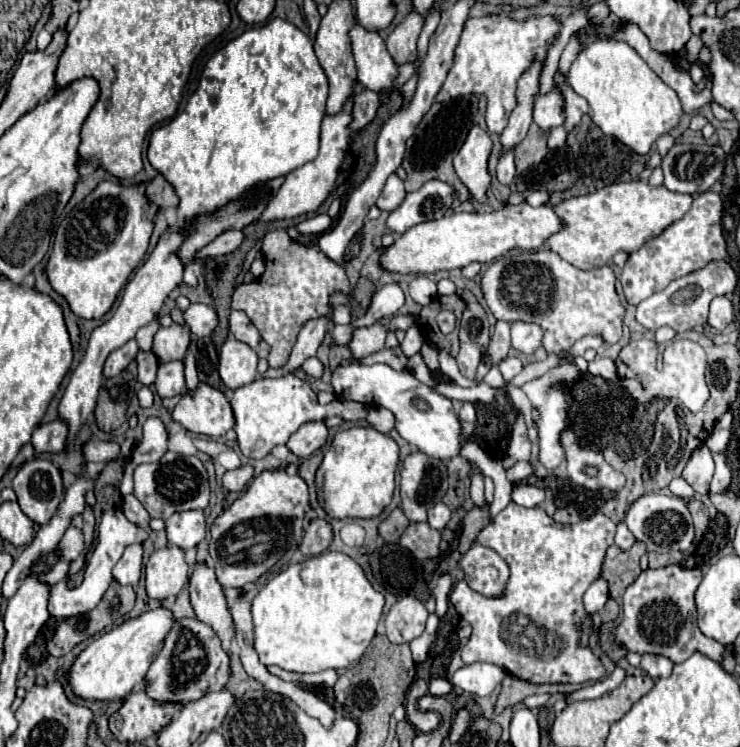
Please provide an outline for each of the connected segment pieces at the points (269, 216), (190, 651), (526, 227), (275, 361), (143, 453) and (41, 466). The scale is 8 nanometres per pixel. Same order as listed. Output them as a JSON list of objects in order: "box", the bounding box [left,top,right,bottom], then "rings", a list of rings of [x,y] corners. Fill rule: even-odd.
[{"box":[263,79,365,221],"rings":[[[355,79],[353,81],[353,91],[349,95],[349,99],[345,101],[343,109],[335,115],[323,115],[323,123],[321,123],[321,149],[319,149],[319,155],[317,159],[297,167],[295,171],[291,171],[287,177],[285,177],[285,183],[281,185],[281,189],[277,191],[277,195],[273,197],[273,201],[269,203],[269,207],[265,209],[263,213],[263,219],[265,221],[273,221],[273,219],[295,219],[299,215],[305,215],[305,213],[311,213],[311,211],[317,211],[321,207],[321,203],[327,199],[327,195],[331,193],[335,181],[337,181],[337,175],[339,175],[339,167],[341,167],[341,161],[345,159],[345,151],[349,147],[349,141],[351,141],[351,129],[349,129],[349,123],[351,123],[351,111],[353,111],[353,97],[359,95],[365,87]]]},{"box":[145,619,231,703],"rings":[[[181,619],[173,625],[173,631],[165,637],[165,645],[145,677],[145,691],[159,703],[189,703],[201,699],[209,691],[217,691],[227,685],[231,675],[231,661],[221,651],[217,633],[199,619]]]},{"box":[381,201,563,273],"rings":[[[525,201],[519,205],[505,205],[503,209],[491,213],[449,213],[437,221],[419,223],[405,235],[399,235],[397,241],[383,251],[381,265],[383,269],[395,273],[433,273],[461,269],[473,261],[495,261],[511,249],[537,251],[551,235],[559,233],[561,229],[563,219],[559,219],[553,207],[531,207]]]},{"box":[231,229,352,369],"rings":[[[283,229],[267,233],[261,251],[265,253],[265,273],[251,283],[239,285],[233,291],[231,307],[243,311],[253,321],[263,341],[271,345],[271,353],[267,357],[269,367],[281,369],[291,355],[293,343],[303,323],[329,311],[331,293],[352,295],[352,291],[347,275],[337,263],[325,259],[319,247],[305,247],[295,243]],[[309,273],[313,277],[313,285],[309,285]]]},{"box":[121,417,167,495],"rings":[[[149,417],[143,423],[143,439],[127,459],[123,481],[121,481],[121,493],[123,495],[133,493],[133,471],[139,463],[157,461],[165,453],[167,453],[167,429],[159,417]]]},{"box":[13,459,63,525],"rings":[[[31,459],[17,471],[17,475],[13,479],[13,491],[17,493],[17,503],[21,505],[21,511],[37,525],[45,525],[55,515],[59,503],[63,501],[61,473],[57,471],[57,467],[51,461]]]}]

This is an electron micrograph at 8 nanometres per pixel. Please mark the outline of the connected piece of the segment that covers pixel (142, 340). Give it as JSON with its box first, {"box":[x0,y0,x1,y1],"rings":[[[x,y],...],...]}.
{"box":[137,315,161,351],"rings":[[[157,315],[149,325],[145,325],[145,327],[141,327],[139,331],[137,331],[137,343],[139,343],[139,349],[141,351],[151,351],[151,345],[153,345],[153,335],[157,333],[157,329],[161,327],[159,325],[159,317],[161,315]]]}

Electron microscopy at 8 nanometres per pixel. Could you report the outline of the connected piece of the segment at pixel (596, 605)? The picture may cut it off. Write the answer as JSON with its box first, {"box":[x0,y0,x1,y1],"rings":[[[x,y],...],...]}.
{"box":[583,579,609,613],"rings":[[[599,579],[595,581],[583,595],[583,605],[585,605],[585,611],[587,613],[595,613],[599,609],[603,609],[605,601],[609,599],[609,593],[607,593],[607,583],[605,579]]]}

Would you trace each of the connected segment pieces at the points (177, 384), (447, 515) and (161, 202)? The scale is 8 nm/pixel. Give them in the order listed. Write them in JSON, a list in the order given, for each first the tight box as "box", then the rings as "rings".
[{"box":[155,361,185,397],"rings":[[[169,361],[159,365],[155,387],[161,397],[173,397],[177,393],[183,393],[185,391],[185,363]]]},{"box":[427,503,451,531],"rings":[[[437,503],[437,507],[429,509],[429,521],[427,521],[427,523],[429,523],[433,529],[443,531],[445,525],[449,523],[449,519],[451,519],[451,511],[449,511],[449,507],[447,507],[445,503]]]},{"box":[147,175,179,209],"rings":[[[157,175],[157,177],[151,181],[151,185],[147,187],[147,197],[151,199],[151,203],[155,203],[155,205],[161,207],[161,209],[179,205],[179,197],[177,197],[175,189],[171,187],[171,183],[169,183],[163,175]]]}]

